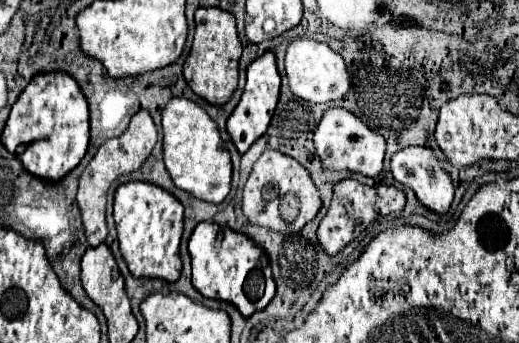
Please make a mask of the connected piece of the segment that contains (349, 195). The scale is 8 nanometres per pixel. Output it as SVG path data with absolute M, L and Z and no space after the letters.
M344 179L344 181L334 185L334 195L332 195L330 209L328 209L326 217L320 221L320 227L318 227L318 241L330 255L336 255L362 229L366 229L376 217L388 215L392 211L400 211L404 207L404 203L406 203L404 191L398 189L398 187L388 187L388 185L366 187L366 185L362 185L354 179Z

